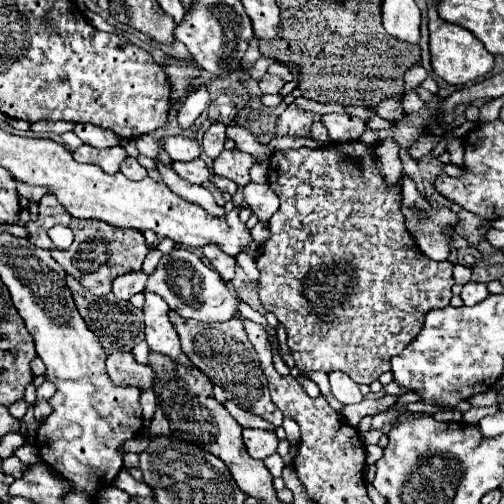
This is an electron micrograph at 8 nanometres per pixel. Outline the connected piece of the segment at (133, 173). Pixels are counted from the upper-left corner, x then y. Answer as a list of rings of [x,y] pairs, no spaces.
[[[130,156],[122,162],[120,170],[122,170],[124,176],[128,176],[128,178],[132,178],[132,180],[142,180],[142,178],[146,176],[146,168],[142,168],[142,166],[138,164],[138,160],[136,160],[136,158],[130,158]]]

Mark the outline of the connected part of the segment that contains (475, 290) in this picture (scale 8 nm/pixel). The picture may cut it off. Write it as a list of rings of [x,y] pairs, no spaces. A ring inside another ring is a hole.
[[[468,282],[468,284],[464,284],[464,290],[462,290],[460,298],[464,300],[466,306],[476,306],[476,304],[482,302],[484,298],[488,298],[488,288],[486,288],[486,284]]]

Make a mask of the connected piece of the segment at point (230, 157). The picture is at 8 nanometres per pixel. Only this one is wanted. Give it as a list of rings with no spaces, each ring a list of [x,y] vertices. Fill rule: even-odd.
[[[222,150],[220,156],[214,160],[214,172],[218,176],[224,176],[232,182],[236,182],[238,186],[246,186],[250,182],[248,170],[252,168],[252,164],[256,164],[256,158],[240,152],[240,150]]]

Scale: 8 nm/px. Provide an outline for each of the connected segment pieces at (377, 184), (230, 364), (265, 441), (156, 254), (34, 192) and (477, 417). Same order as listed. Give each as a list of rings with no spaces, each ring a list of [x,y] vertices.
[[[346,142],[346,144],[330,144],[324,146],[320,150],[310,150],[310,148],[300,148],[300,150],[280,150],[274,152],[268,164],[268,182],[270,188],[274,190],[274,194],[280,198],[280,208],[278,212],[270,218],[268,226],[270,226],[270,240],[262,244],[262,256],[258,258],[256,266],[260,270],[260,300],[264,304],[266,310],[272,310],[272,314],[280,320],[280,324],[286,330],[288,336],[288,348],[290,354],[294,356],[296,366],[302,372],[312,372],[312,370],[320,370],[320,372],[334,372],[334,370],[342,370],[346,374],[352,374],[354,382],[358,384],[372,384],[374,380],[378,380],[380,374],[390,370],[390,358],[394,354],[400,354],[422,330],[424,326],[424,316],[434,310],[434,308],[444,308],[450,304],[452,298],[452,264],[450,262],[434,262],[428,256],[424,256],[420,252],[420,248],[416,246],[416,242],[412,242],[412,236],[408,234],[406,226],[404,226],[404,216],[400,214],[400,198],[402,198],[402,186],[386,186],[378,168],[376,168],[376,154],[374,154],[374,146],[364,144],[364,170],[360,168],[356,156],[362,152],[358,150],[358,142]]]
[[[170,312],[170,322],[178,332],[180,344],[184,346],[184,354],[188,354],[190,362],[196,368],[200,368],[212,380],[212,384],[220,386],[226,392],[228,400],[232,400],[236,406],[244,408],[246,412],[272,422],[274,426],[282,426],[284,416],[276,408],[276,404],[270,400],[266,376],[260,370],[258,354],[254,352],[254,346],[248,340],[242,320],[234,318],[218,324],[202,324],[196,320],[180,318],[176,312]]]
[[[244,430],[242,438],[244,438],[248,454],[252,458],[258,458],[258,460],[268,458],[278,448],[278,438],[276,438],[274,432],[266,432],[266,430]]]
[[[149,249],[148,254],[142,264],[142,270],[147,274],[151,274],[156,268],[160,258],[162,257],[162,253],[159,249]]]
[[[18,180],[15,181],[18,193],[24,196],[25,198],[31,199],[35,202],[39,202],[41,198],[49,192],[47,188],[30,186]]]
[[[472,406],[469,411],[463,414],[462,421],[465,424],[477,425],[479,421],[488,416],[495,414],[499,410],[498,406],[491,407],[476,407]]]

